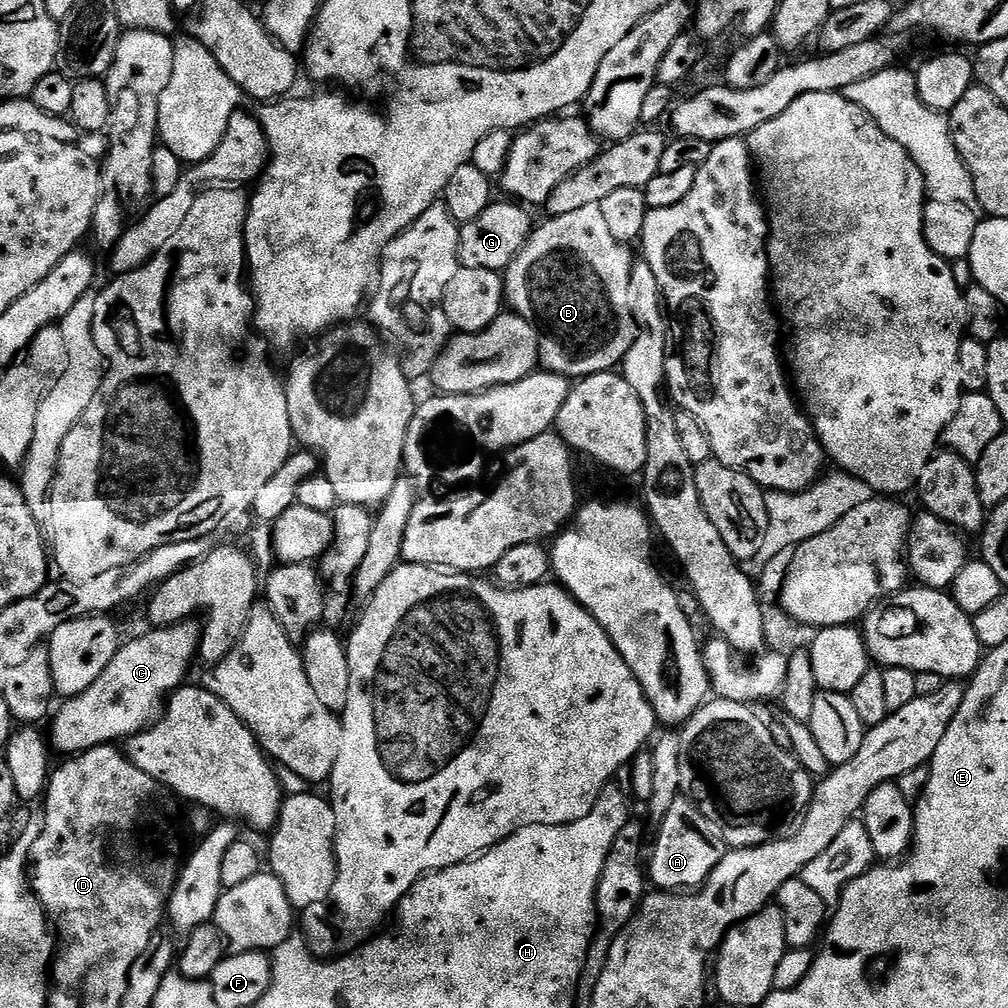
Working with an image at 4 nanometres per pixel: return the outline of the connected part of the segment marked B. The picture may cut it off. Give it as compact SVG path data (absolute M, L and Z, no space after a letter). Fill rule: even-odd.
M599 204L582 206L582 210L573 210L570 214L553 216L545 221L541 228L539 225L533 231L524 249L506 269L504 290L507 303L515 315L524 316L535 324L540 335L540 363L547 371L569 378L613 371L623 365L638 331L631 292L633 249L610 234L610 225Z

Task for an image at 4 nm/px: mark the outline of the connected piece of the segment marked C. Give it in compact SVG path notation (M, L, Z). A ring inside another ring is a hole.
M195 619L184 620L181 624L169 624L167 626L158 626L153 630L148 630L145 636L136 636L132 641L121 643L120 649L114 654L114 658L110 662L110 666L106 666L106 670L102 670L102 674L98 674L98 682L94 682L94 686L90 686L86 690L82 690L82 694L77 696L69 696L63 701L64 705L55 709L54 715L51 717L50 725L52 724L52 736L50 732L50 744L53 749L56 748L60 752L65 752L65 757L71 758L79 756L80 753L96 748L100 744L116 744L117 742L127 741L133 736L139 736L145 728L149 727L161 715L162 709L166 704L166 697L175 692L177 688L181 687L185 683L184 680L188 676L188 671L192 668L192 663L197 663L198 653L200 651L200 638L202 635L201 625L196 625Z

